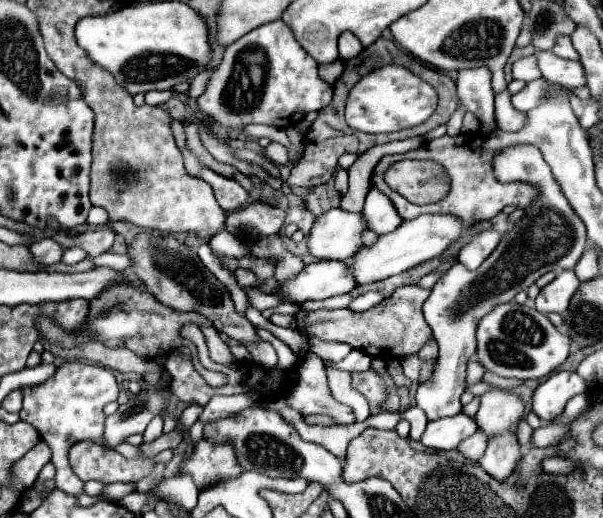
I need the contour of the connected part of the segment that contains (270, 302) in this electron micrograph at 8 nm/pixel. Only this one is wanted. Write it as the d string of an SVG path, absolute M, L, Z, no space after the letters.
M244 287L242 288L242 290L249 297L251 305L260 312L282 304L282 301L280 301L280 297L278 297L278 295L263 294L259 292L256 288L251 287Z

